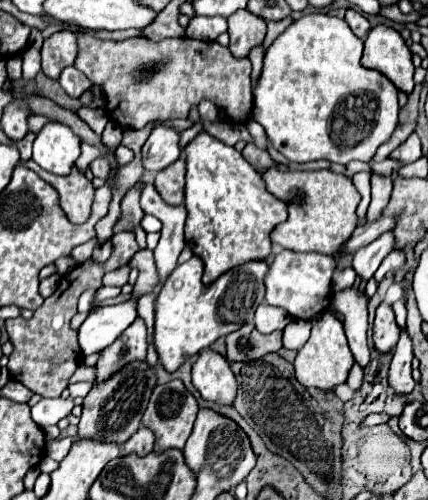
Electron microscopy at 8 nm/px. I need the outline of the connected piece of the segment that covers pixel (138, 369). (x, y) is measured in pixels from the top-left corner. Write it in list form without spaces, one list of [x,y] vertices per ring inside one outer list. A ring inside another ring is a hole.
[[[135,360],[115,374],[111,374],[107,380],[97,380],[97,366],[79,366],[75,374],[69,378],[69,384],[75,382],[91,382],[93,388],[85,396],[83,402],[83,414],[79,422],[79,432],[77,440],[99,440],[99,442],[111,442],[111,444],[125,444],[139,428],[141,428],[141,418],[147,408],[149,396],[157,384],[157,374],[155,370],[143,360]]]

